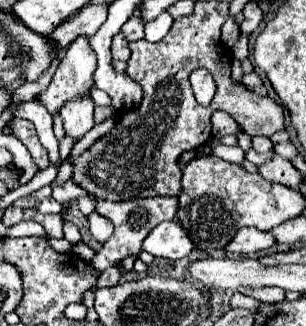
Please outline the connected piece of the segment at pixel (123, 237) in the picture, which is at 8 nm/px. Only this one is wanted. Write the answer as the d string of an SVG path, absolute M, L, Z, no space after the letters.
M160 196L160 198L136 198L136 200L128 200L128 202L98 200L96 212L114 224L114 234L102 244L102 248L90 260L90 264L94 268L98 268L98 272L104 272L110 266L118 266L128 256L138 258L142 252L142 242L150 234L150 230L164 220L174 220L174 216L178 212L178 198Z

